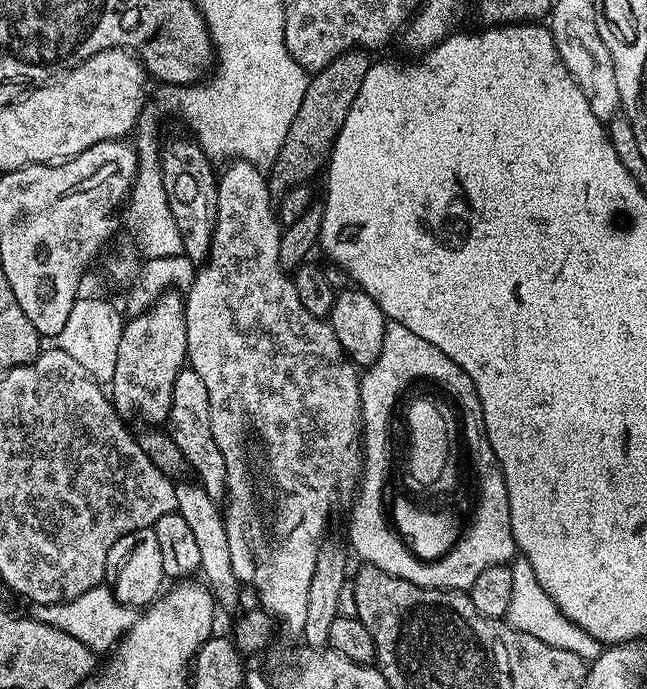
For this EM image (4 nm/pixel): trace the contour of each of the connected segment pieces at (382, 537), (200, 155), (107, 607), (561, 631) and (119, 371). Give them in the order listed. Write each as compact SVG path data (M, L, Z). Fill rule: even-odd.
M388 322L385 326L385 337L382 338L382 350L377 360L366 368L360 377L360 418L362 421L362 451L365 463L372 468L372 479L368 474L361 475L358 495L354 500L356 520L348 524L348 540L356 544L360 535L365 538L362 548L364 560L371 562L384 572L391 572L393 576L408 580L423 588L450 588L453 590L471 589L474 578L482 574L490 566L508 564L517 555L516 539L510 526L510 502L504 475L496 461L494 450L490 446L488 436L484 432L484 415L480 399L476 393L474 382L458 365L455 360L446 358L438 346L430 346L426 338L418 338L414 330L406 330L406 326ZM418 374L428 374L440 378L445 387L460 394L460 400L466 408L468 418L468 432L471 435L472 456L475 457L476 469L479 469L481 483L480 512L477 512L476 523L472 531L464 537L463 544L455 552L439 564L424 565L416 560L406 558L404 548L393 542L392 534L383 527L380 517L380 486L384 476L382 468L387 464L388 447L387 437L389 430L389 409L396 394L404 389L406 382L412 381ZM392 564L396 564L392 566Z
M191 137L172 138L161 145L160 172L163 175L163 188L170 204L171 217L182 237L183 253L195 264L208 259L212 244L214 226L217 220L217 175L212 170L211 159L199 143Z
M101 586L86 590L86 594L78 594L78 598L64 600L61 604L32 604L30 615L46 626L62 630L62 634L70 634L70 638L78 638L78 642L85 644L90 651L104 654L115 648L120 639L130 631L138 612L137 609L118 602L111 587Z
M517 555L511 561L510 579L510 610L506 619L511 628L522 634L530 634L530 638L538 638L538 642L546 642L546 646L558 646L558 650L570 650L570 654L578 654L578 658L586 662L597 660L602 651L600 641L586 630L582 630L582 626L566 618L566 614L562 614L554 598L550 598L550 594L542 590L538 582L538 574L534 574L534 566L530 566L525 556Z
M176 290L162 292L146 311L135 313L124 325L122 342L118 342L118 362L114 366L114 378L110 385L112 407L121 417L133 416L136 420L142 420L138 422L145 425L163 425L170 414L174 378L178 376L181 368L185 367L187 358L184 296Z

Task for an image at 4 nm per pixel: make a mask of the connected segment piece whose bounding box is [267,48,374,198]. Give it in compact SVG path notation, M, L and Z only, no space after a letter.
M351 48L338 54L330 66L309 79L306 98L302 98L302 106L298 106L298 114L294 114L294 122L290 122L290 130L286 130L286 142L282 142L276 160L270 166L267 181L273 197L280 198L292 185L311 181L311 176L325 167L336 135L342 130L346 114L350 114L350 106L354 98L358 98L358 90L362 90L362 82L374 63L373 57L368 56L371 55L363 48Z

